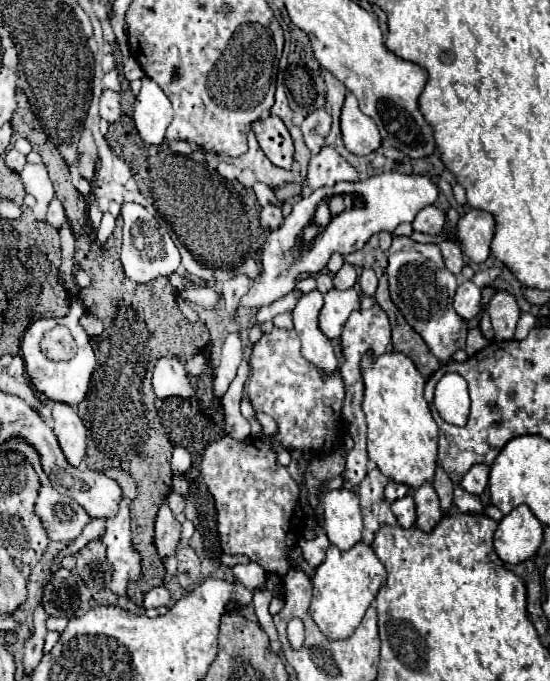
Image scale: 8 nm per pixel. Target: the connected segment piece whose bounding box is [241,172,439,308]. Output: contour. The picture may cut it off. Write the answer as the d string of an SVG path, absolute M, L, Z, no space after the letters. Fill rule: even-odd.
M383 172L375 174L367 180L349 184L349 182L337 182L335 186L325 186L317 188L311 196L301 198L299 202L293 202L293 212L285 218L283 226L275 232L271 232L265 240L265 248L261 248L261 264L263 270L261 274L253 280L251 290L245 294L241 300L241 306L247 308L263 308L279 300L281 296L289 294L295 284L299 274L317 274L321 272L331 254L349 254L355 250L361 250L365 242L383 230L393 232L399 224L403 222L413 222L417 212L437 200L437 184L429 176L421 174L399 174L399 172ZM331 196L343 196L345 198L345 210L337 216L331 218L329 226L315 236L313 244L301 246L301 232L307 224L311 224L315 208L319 202Z

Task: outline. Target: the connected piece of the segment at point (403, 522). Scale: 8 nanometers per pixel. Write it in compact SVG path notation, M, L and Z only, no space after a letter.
M411 492L405 498L395 500L391 504L391 510L393 510L393 514L397 518L397 524L401 528L413 528L415 526L417 514L415 514L415 502L413 502L413 494Z

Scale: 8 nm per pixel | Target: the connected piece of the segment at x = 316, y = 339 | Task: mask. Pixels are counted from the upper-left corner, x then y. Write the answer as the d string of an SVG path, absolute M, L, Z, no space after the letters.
M311 290L301 296L293 310L295 330L303 344L303 356L313 362L319 370L331 374L339 368L337 358L333 354L331 340L321 332L317 316L323 306L323 294L319 290Z

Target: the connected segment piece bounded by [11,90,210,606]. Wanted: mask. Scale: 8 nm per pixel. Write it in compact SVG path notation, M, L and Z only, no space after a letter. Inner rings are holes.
M17 90L17 110L11 118L11 128L17 136L27 138L43 158L43 164L49 170L49 178L55 186L55 194L61 200L67 218L77 234L77 250L75 258L77 264L91 276L91 286L81 290L79 296L87 310L97 314L103 322L105 332L99 338L93 338L93 348L97 354L97 370L91 378L91 388L85 402L79 406L79 416L87 426L87 454L85 464L91 470L107 470L107 468L123 468L127 470L135 484L137 496L131 504L131 518L133 518L133 544L141 552L143 558L143 578L141 582L129 582L129 598L141 606L145 592L155 586L161 586L165 580L165 568L161 558L157 556L157 548L153 544L153 522L159 506L167 500L171 492L171 452L173 444L165 436L165 426L161 426L159 418L159 402L151 388L151 374L159 358L171 356L179 358L184 364L202 351L208 344L210 334L201 322L192 323L179 312L175 302L175 290L167 278L157 278L147 284L137 284L129 280L123 272L119 252L121 252L121 218L117 218L117 226L113 236L107 240L105 246L97 246L85 234L85 220L87 220L87 206L85 198L73 188L69 166L61 158L59 150L49 142L49 136L41 130L39 120L35 118L27 96ZM101 248L105 252L101 254ZM103 378L107 380L103 384ZM159 424L159 426L155 426Z

